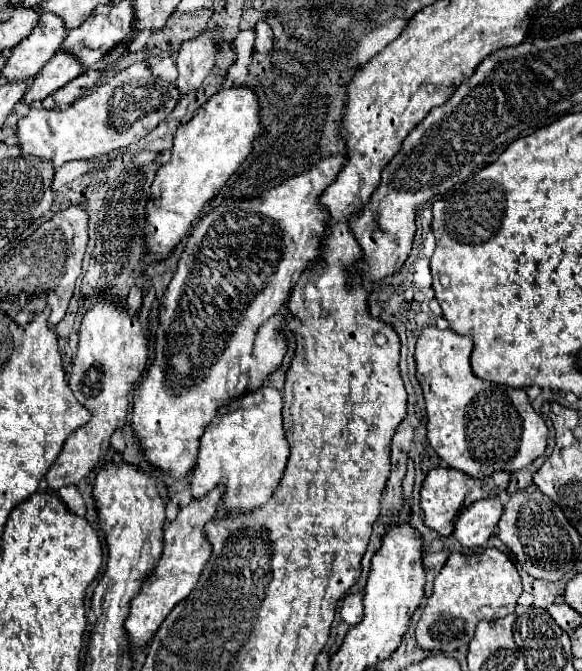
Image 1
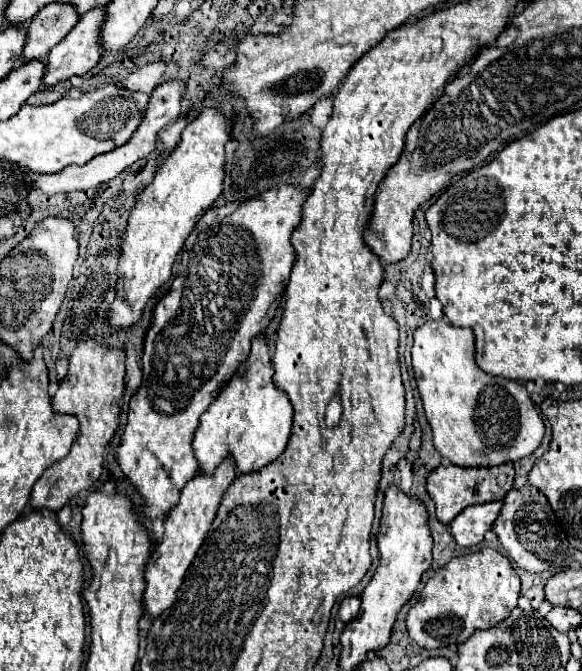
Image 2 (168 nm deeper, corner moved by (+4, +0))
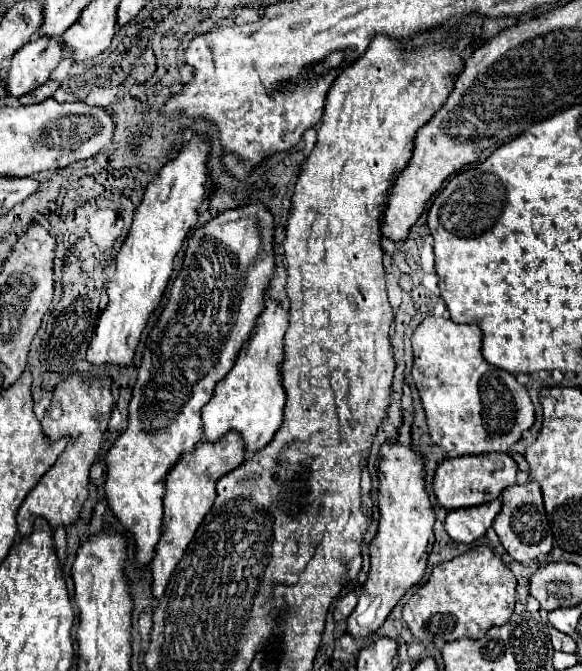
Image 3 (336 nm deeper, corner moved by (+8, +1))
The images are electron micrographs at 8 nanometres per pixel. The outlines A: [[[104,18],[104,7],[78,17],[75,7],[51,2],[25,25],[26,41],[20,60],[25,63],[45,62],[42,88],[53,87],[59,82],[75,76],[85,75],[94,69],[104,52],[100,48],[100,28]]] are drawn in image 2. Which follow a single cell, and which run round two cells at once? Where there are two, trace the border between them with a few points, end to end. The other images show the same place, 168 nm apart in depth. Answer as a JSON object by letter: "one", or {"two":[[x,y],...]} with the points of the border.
{"A":{"two":[[80,17],[65,36],[48,52],[45,62]]}}

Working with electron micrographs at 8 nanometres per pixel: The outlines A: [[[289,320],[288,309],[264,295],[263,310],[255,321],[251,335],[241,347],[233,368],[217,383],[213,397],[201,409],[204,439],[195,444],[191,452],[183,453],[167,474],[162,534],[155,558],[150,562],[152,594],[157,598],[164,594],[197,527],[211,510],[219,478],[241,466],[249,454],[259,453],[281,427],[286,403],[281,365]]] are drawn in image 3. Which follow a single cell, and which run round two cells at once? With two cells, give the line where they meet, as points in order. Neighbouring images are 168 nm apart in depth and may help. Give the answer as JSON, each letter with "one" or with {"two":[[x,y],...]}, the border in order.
{"A":{"two":[[203,440],[213,440],[230,429],[234,429],[242,437],[247,455]]}}

